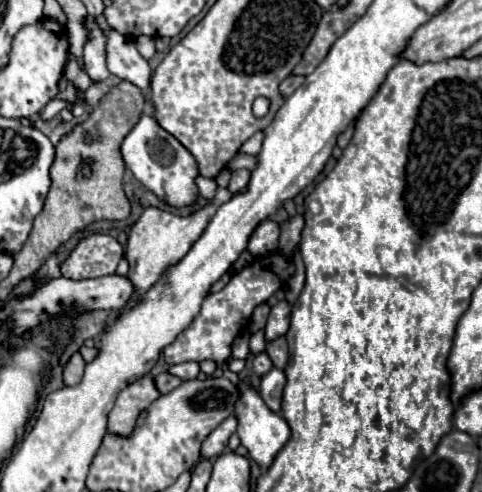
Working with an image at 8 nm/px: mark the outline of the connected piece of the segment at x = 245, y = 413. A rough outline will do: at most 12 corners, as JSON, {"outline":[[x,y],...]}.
{"outline":[[249,378],[237,384],[237,436],[267,468],[291,436]]}

